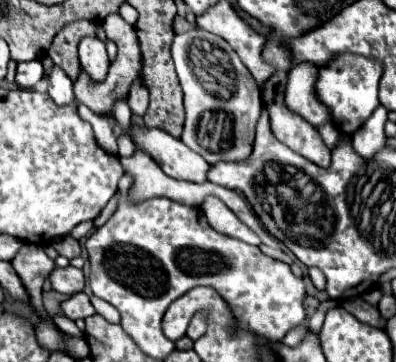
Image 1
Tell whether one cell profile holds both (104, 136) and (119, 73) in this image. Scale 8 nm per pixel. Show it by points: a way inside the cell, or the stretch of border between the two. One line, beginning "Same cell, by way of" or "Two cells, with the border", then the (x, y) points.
Two cells, with the border (77, 104), (87, 105), (94, 113), (97, 113), (98, 115), (113, 116)

